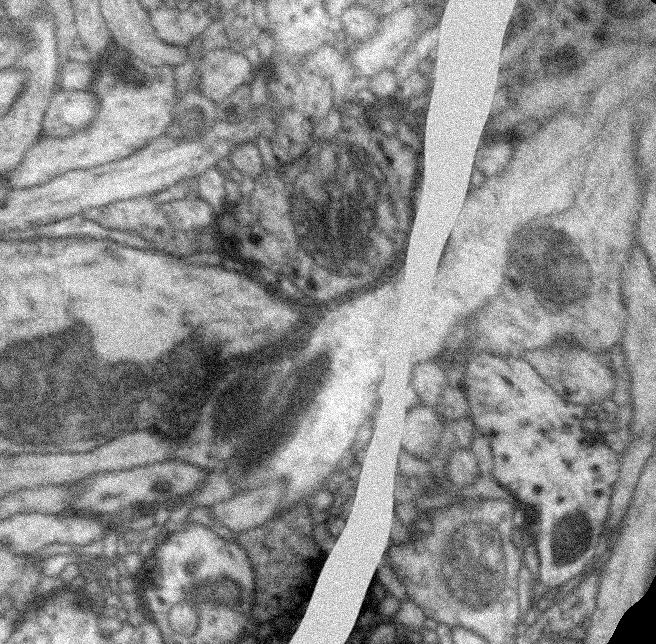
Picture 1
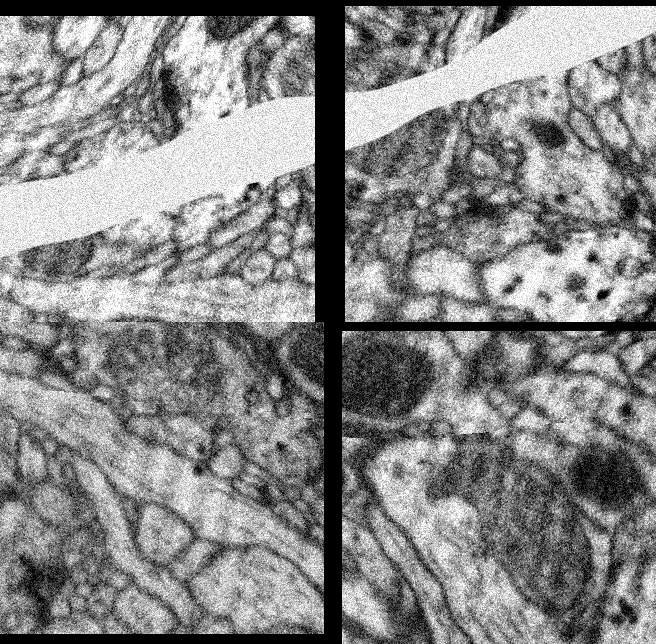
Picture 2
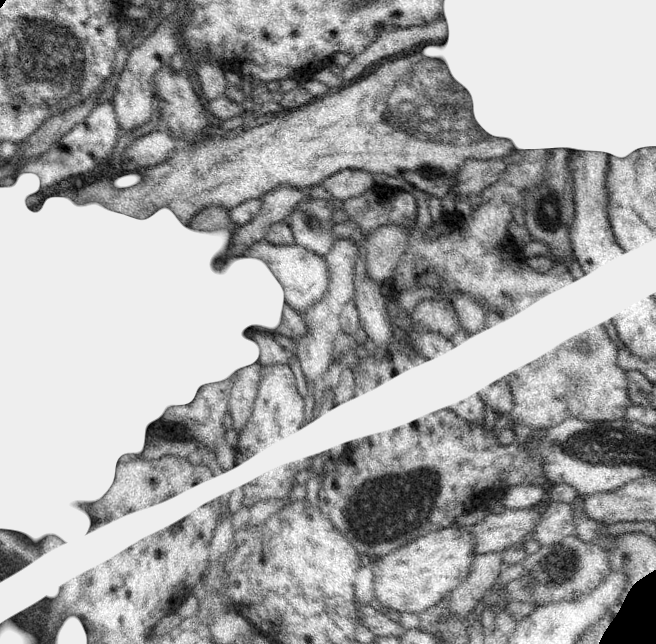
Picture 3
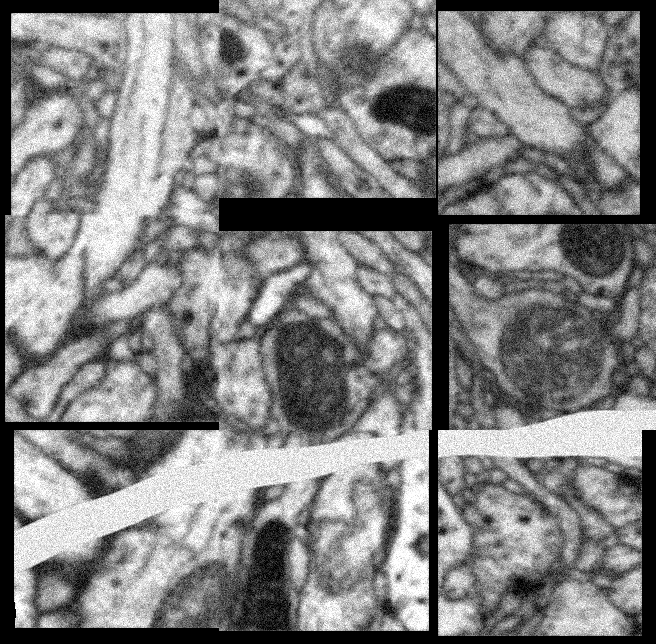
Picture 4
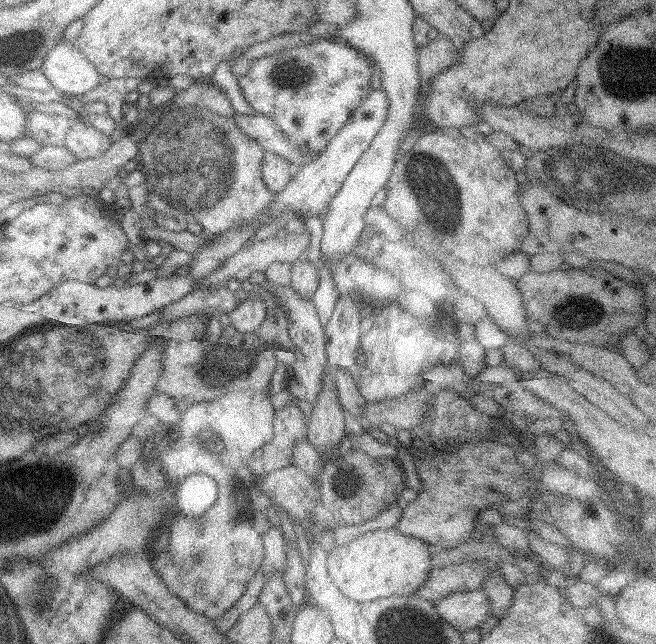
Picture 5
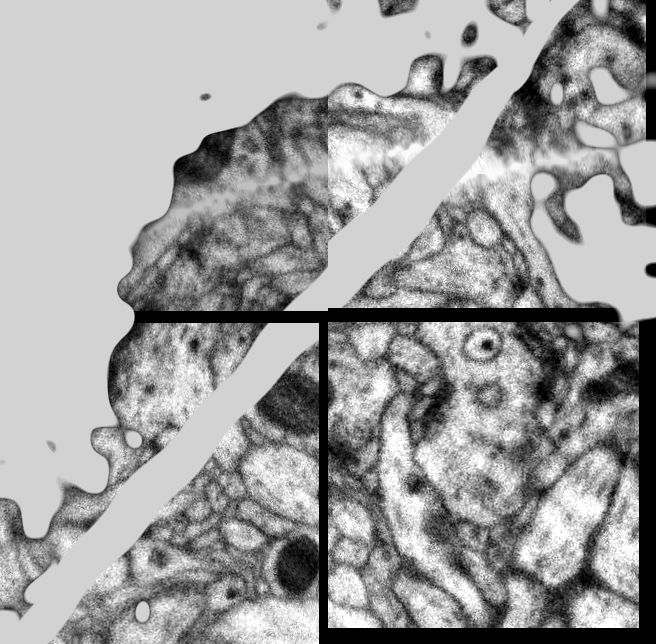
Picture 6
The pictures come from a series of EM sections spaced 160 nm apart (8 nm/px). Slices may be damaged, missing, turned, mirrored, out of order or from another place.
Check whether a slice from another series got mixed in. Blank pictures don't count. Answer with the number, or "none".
none

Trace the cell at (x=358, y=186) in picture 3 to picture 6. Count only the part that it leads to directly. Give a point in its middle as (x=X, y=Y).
(x=484, y=227)

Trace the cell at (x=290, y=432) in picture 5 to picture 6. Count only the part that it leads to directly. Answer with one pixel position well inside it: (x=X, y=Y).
(x=413, y=356)

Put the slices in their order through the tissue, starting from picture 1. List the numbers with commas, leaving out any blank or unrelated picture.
1, 2, 4, 5, 6, 3

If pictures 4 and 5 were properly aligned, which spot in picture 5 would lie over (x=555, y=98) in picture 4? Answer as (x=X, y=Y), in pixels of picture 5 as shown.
(x=442, y=35)

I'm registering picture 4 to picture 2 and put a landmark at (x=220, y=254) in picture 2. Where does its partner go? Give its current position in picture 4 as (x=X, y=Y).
(x=381, y=237)

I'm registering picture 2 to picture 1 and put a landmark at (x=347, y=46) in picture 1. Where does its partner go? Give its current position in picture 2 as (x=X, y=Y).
(x=55, y=425)

